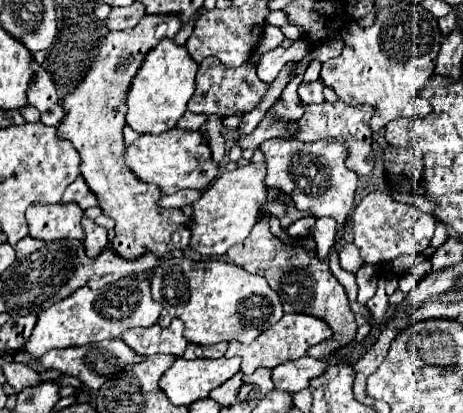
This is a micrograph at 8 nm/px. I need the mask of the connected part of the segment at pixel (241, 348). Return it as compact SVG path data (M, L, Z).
M286 313L272 329L264 331L262 335L258 335L254 339L254 343L250 345L240 345L240 343L230 343L228 351L226 351L226 357L232 357L232 355L240 355L242 357L242 371L246 375L252 375L258 367L270 367L274 369L276 365L282 365L282 363L288 363L288 361L294 361L294 359L300 359L308 353L308 349L324 339L332 337L332 329L318 317L314 315L304 315L304 313Z

